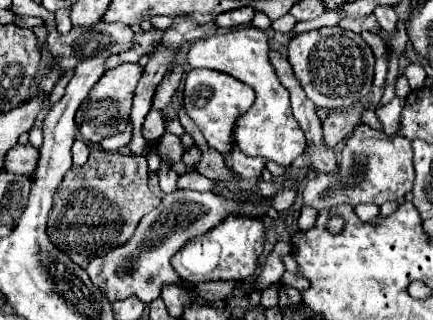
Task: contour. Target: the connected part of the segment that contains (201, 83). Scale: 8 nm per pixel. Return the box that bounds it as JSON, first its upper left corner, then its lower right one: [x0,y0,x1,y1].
[185,70,255,154]

